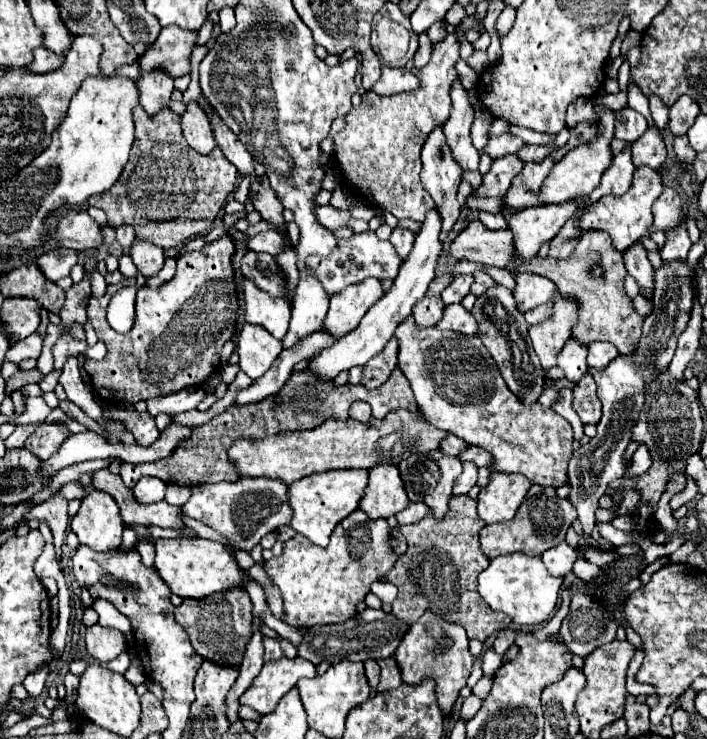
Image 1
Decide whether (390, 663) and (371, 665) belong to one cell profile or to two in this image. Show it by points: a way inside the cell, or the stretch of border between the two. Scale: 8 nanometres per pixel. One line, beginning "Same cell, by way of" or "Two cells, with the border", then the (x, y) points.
Two cells, with the border (375, 692), (376, 688), (378, 687), (378, 684), (380, 683), (381, 674), (381, 668), (378, 664), (378, 661)

